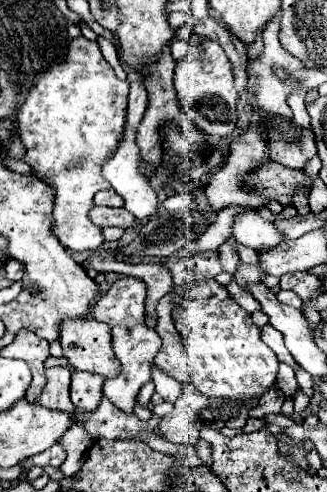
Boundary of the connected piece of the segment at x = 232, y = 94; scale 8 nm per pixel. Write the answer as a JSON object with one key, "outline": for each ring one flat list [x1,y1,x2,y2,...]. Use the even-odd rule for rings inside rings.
{"outline":[[203,42,205,52,201,54,201,60,195,60,193,56,185,56,175,66,173,74,173,86,177,90,179,106,181,106,181,122,193,124,207,136,231,136,235,124,237,124,237,88,233,82,231,64,223,52,223,48,217,42]]}

